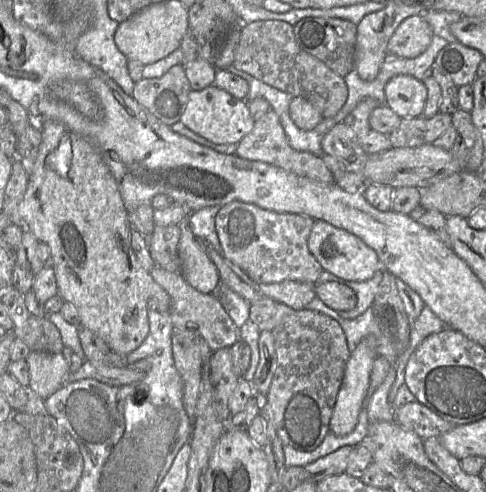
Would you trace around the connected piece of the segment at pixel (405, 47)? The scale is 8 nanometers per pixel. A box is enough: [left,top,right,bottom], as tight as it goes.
[388,16,433,58]

